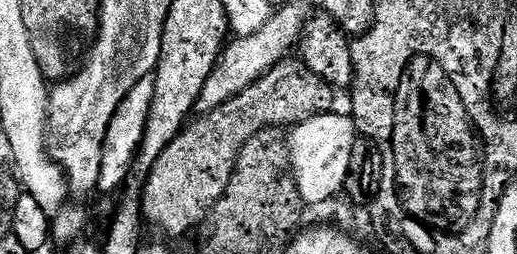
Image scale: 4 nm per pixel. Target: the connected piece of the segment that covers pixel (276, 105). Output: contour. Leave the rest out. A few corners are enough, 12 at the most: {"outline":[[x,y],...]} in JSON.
{"outline":[[276,63],[160,152],[142,216],[199,229],[256,132],[327,113],[335,91]]}

